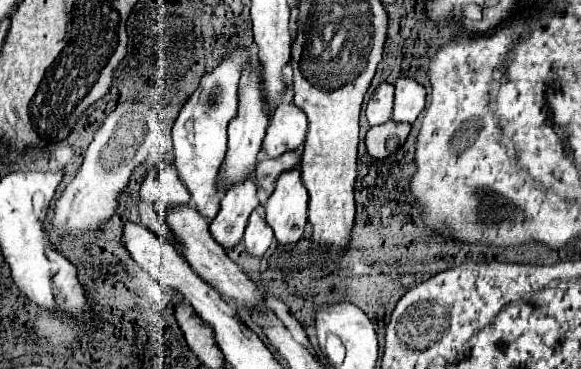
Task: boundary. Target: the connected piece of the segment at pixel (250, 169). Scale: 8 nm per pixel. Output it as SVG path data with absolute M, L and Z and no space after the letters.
M256 63L250 71L244 71L242 75L242 89L240 89L240 109L238 109L238 119L230 123L228 127L228 153L224 157L224 163L220 167L220 179L218 179L218 191L226 191L236 183L242 183L254 173L256 167L256 155L262 149L264 133L268 127L268 115L262 111L262 93L258 91L258 69Z

